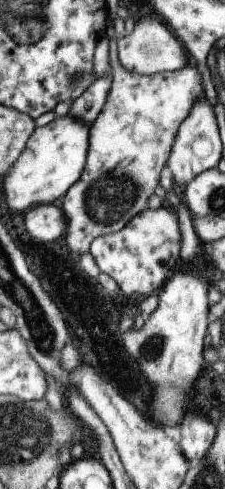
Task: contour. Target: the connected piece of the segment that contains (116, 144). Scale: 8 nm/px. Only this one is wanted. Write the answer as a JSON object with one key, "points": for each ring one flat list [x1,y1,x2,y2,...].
{"points":[[116,39,108,40,111,82,103,106,88,128,83,170,61,200,65,223,63,244,79,256,88,252,94,238,117,232,148,207,148,198,158,184,159,172,167,162,178,126,192,104,204,96,196,67,187,65,152,75,123,69,116,54]]}

